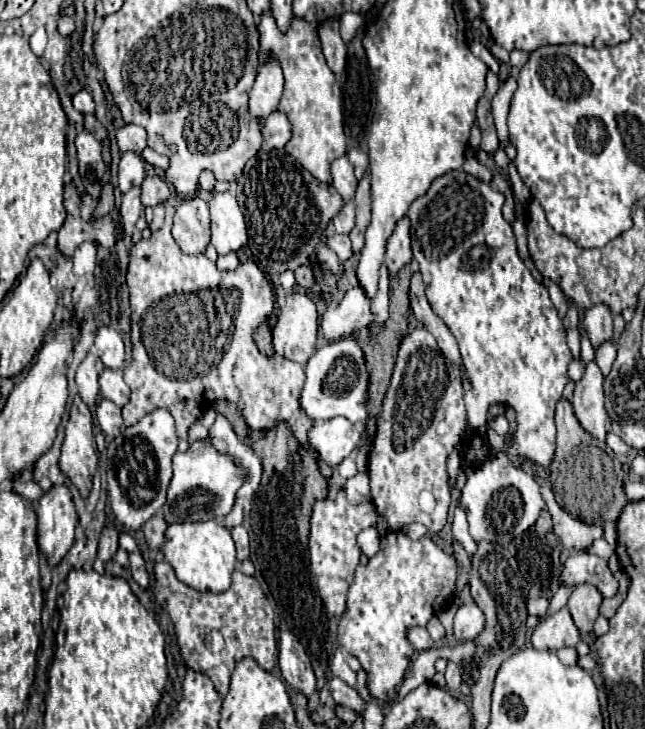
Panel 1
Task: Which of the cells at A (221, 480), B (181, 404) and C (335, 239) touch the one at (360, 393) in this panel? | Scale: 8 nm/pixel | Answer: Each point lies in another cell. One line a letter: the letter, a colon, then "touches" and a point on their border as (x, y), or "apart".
A: apart
B: touches (302, 390)
C: apart

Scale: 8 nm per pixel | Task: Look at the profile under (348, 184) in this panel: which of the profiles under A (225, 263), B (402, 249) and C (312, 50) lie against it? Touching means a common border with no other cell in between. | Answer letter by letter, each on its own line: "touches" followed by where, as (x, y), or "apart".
A: apart
B: apart
C: touches (330, 166)

